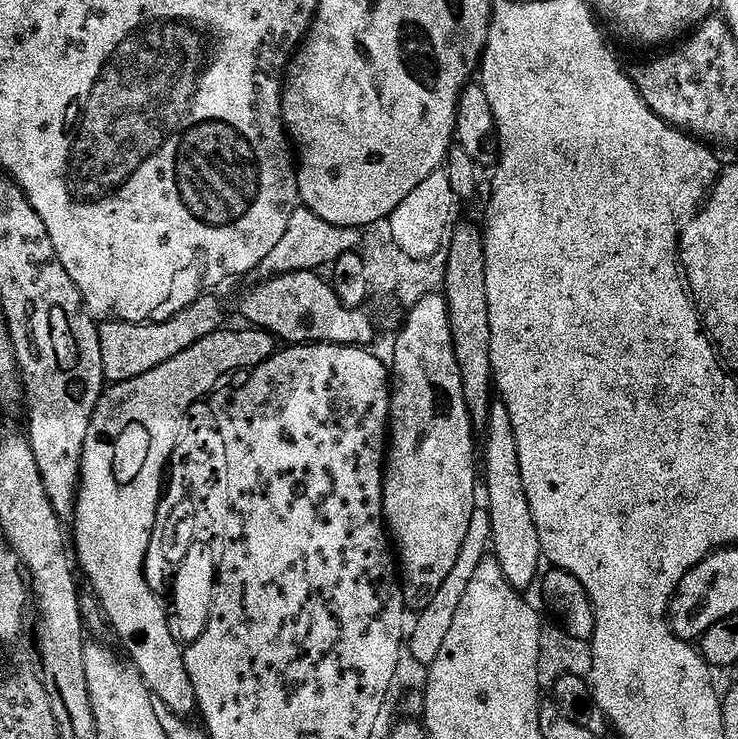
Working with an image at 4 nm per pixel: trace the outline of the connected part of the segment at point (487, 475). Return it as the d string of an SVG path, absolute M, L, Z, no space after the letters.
M493 403L486 435L482 440L482 484L488 487L490 548L502 566L506 582L514 589L525 590L532 583L533 587L541 575L542 553L538 526L534 526L534 514L530 514L530 502L526 502L526 486L522 486L522 466L518 466L518 442L510 422L510 410L506 410L504 404Z

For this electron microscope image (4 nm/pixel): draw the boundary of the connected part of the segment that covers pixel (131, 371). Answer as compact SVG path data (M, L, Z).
M209 294L201 295L199 300L184 308L169 320L157 324L131 324L121 320L109 320L99 325L100 345L102 346L102 370L105 381L121 384L130 378L138 378L138 374L150 374L154 366L162 366L162 362L170 362L170 358L178 358L182 350L202 342L210 334L221 331L224 312L220 304Z

